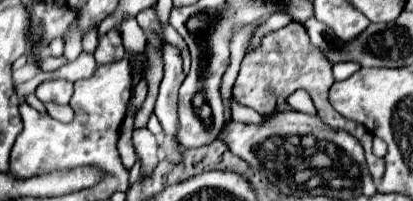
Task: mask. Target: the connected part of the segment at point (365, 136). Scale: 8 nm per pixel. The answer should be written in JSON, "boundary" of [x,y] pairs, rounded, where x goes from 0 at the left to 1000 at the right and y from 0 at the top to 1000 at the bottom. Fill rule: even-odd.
{"boundary":[[[697,114],[692,134],[649,164],[634,194],[634,224],[600,264],[586,303],[581,363],[576,363],[576,512],[620,542],[630,572],[654,572],[663,552],[668,493],[683,483],[702,483],[717,443],[736,443],[751,463],[765,542],[770,542],[770,582],[780,602],[789,602],[794,622],[814,632],[814,642],[833,642],[843,662],[852,662],[881,731],[886,751],[886,801],[896,831],[896,861],[906,881],[906,910],[915,920],[925,871],[930,871],[930,801],[920,781],[910,781],[901,761],[901,672],[886,652],[886,632],[877,632],[862,602],[847,602],[838,582],[828,582],[818,552],[809,552],[804,572],[804,522],[794,502],[794,443],[809,413],[804,383],[804,323],[799,303],[789,303],[789,284],[780,284],[780,264],[760,264],[760,244],[751,244],[751,204],[741,184],[741,144],[726,114]],[[649,443],[663,453],[663,473],[649,473]]]}

